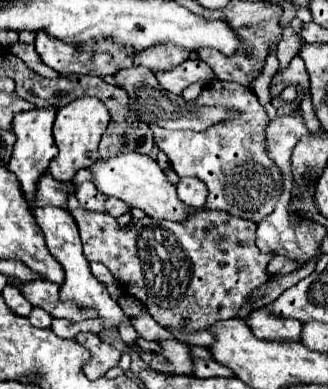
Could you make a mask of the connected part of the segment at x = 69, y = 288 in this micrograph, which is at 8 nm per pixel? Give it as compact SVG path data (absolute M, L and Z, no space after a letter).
M44 206L44 208L36 208L34 210L34 218L36 218L38 226L44 232L48 250L62 264L62 268L66 272L66 280L64 280L64 284L60 288L60 298L62 300L76 300L82 308L96 308L98 314L100 314L98 322L102 322L102 326L104 326L104 330L100 334L110 332L108 328L116 328L116 324L120 324L120 322L128 322L128 316L124 316L124 312L118 306L118 302L110 298L106 286L92 276L90 262L84 258L82 242L80 242L80 236L78 236L78 228L76 228L76 222L70 216L70 212L54 208L54 206Z

